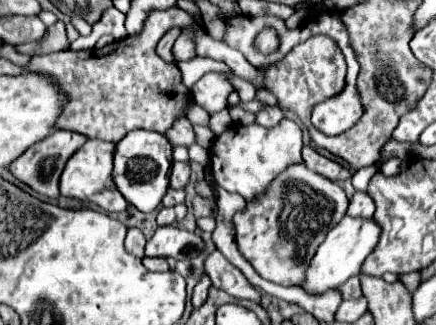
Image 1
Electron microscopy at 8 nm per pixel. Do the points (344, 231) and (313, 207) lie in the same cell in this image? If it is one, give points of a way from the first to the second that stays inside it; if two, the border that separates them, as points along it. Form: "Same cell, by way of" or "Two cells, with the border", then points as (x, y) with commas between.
Two cells, with the border (302, 287), (305, 281), (307, 266), (310, 266), (318, 247), (324, 242), (330, 229), (333, 229), (342, 220), (342, 217), (345, 217), (347, 214)

